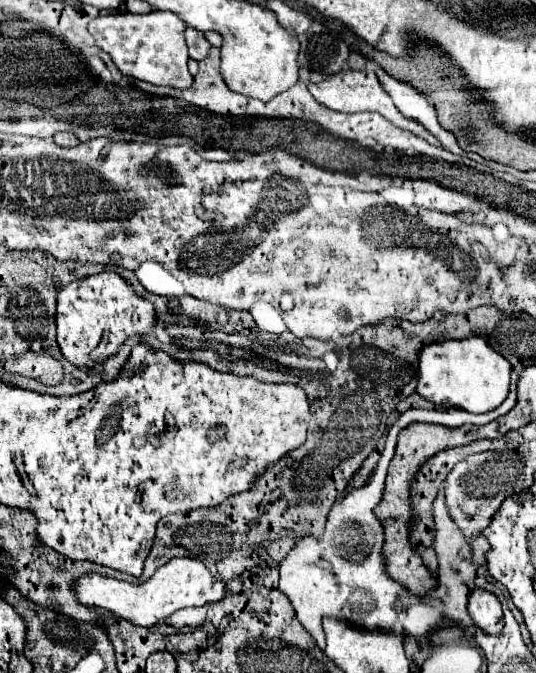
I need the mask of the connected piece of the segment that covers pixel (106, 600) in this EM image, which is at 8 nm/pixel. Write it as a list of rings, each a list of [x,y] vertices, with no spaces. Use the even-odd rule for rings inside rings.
[[[172,558],[166,566],[158,568],[148,582],[138,586],[122,580],[104,578],[100,574],[88,574],[72,582],[72,588],[76,592],[78,602],[86,606],[98,606],[110,610],[112,614],[140,626],[154,626],[162,618],[174,614],[176,610],[218,602],[226,594],[224,584],[216,580],[200,560],[192,560],[192,558]]]

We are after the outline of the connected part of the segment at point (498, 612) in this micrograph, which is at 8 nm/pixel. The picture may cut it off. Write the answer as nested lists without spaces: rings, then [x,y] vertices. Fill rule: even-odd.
[[[474,588],[468,600],[468,614],[472,616],[474,626],[490,636],[498,636],[504,628],[502,606],[492,592]]]

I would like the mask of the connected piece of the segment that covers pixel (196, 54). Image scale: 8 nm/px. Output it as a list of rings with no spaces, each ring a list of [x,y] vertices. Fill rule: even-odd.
[[[190,26],[186,28],[186,42],[188,42],[190,58],[194,58],[194,60],[202,60],[208,54],[208,50],[212,48],[210,42],[204,38],[204,34],[194,30],[194,28],[190,28]]]

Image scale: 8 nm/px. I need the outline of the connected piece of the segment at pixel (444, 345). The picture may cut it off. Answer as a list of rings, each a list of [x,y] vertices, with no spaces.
[[[482,338],[446,340],[424,346],[418,352],[416,394],[438,406],[462,408],[468,412],[486,412],[498,408],[510,390],[510,362],[492,350]]]

